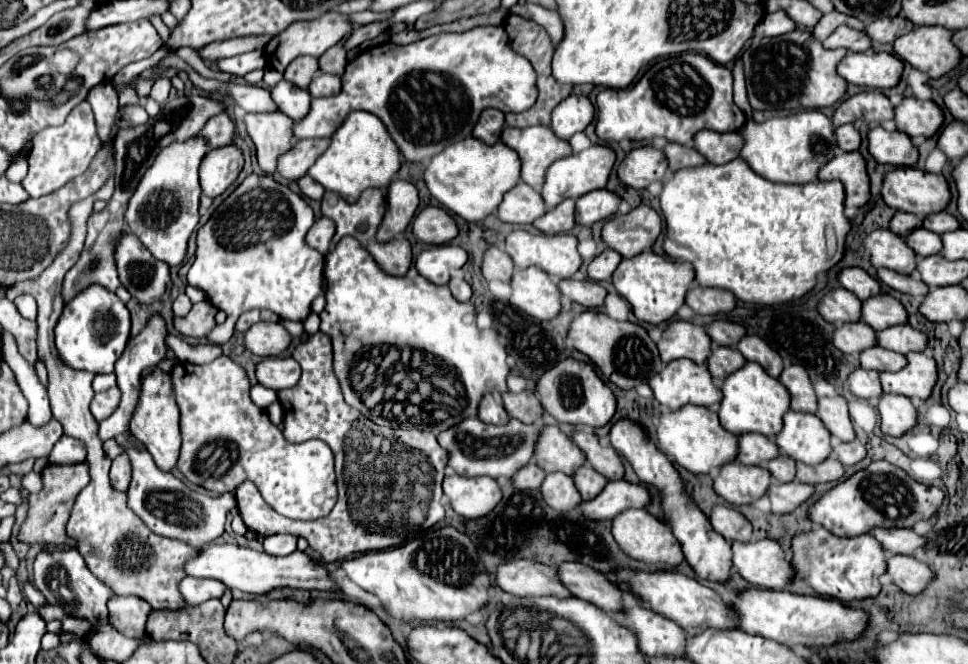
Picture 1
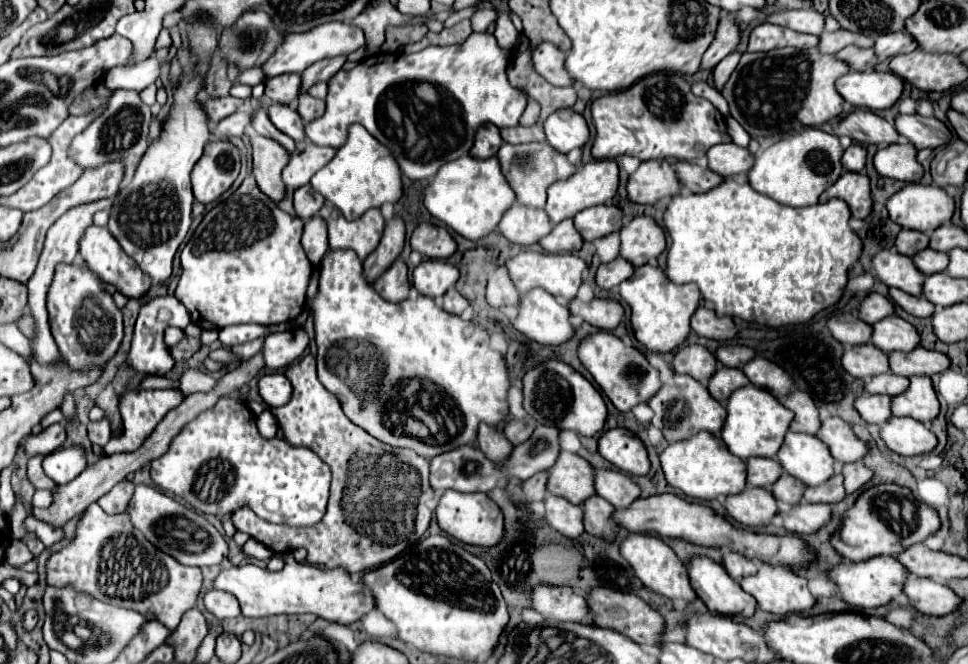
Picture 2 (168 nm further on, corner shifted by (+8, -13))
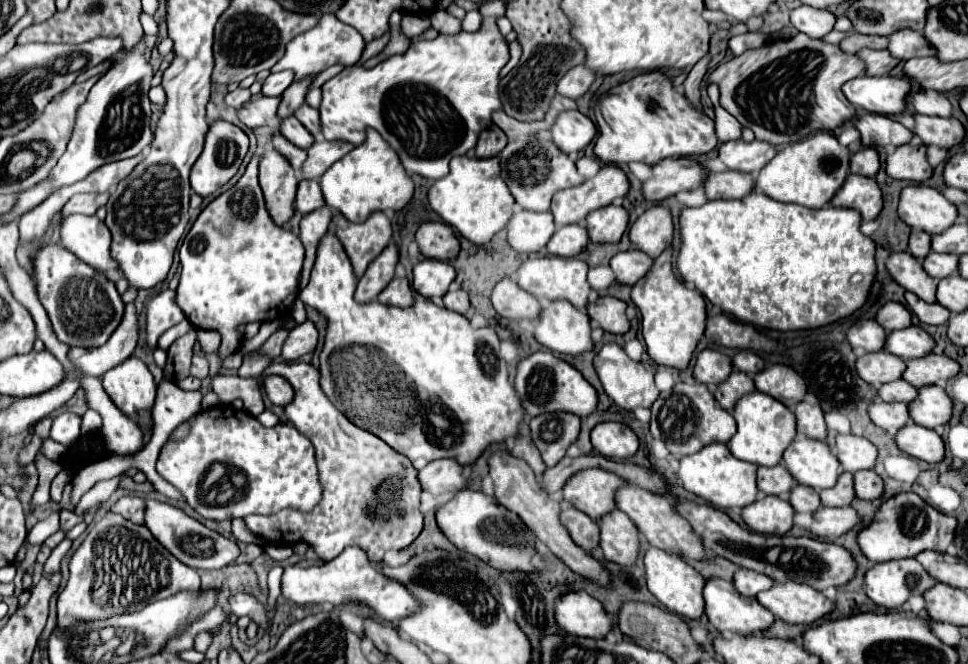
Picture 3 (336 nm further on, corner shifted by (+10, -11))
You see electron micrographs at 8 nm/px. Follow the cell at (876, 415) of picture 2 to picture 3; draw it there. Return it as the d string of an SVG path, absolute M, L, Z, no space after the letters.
M874 402L868 410L872 422L880 428L884 428L886 432L896 434L900 428L904 428L906 424L910 424L910 414L908 414L908 404L900 404L900 402Z

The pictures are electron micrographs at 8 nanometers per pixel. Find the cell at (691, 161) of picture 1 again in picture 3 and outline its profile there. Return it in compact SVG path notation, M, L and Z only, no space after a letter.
M708 172L704 182L704 190L708 200L728 200L728 198L744 198L754 190L754 176L746 172Z

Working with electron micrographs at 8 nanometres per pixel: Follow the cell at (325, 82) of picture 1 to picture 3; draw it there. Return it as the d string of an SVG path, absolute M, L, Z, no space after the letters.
M302 104L302 106L296 110L294 116L306 126L306 130L308 130L314 138L322 138L322 134L320 134L320 114L318 114L316 108L312 108L312 106L308 106L308 104Z

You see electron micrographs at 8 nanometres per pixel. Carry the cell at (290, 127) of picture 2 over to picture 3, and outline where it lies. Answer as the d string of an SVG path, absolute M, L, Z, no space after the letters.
M294 116L280 122L280 132L288 142L292 142L302 150L308 150L314 144L314 136Z

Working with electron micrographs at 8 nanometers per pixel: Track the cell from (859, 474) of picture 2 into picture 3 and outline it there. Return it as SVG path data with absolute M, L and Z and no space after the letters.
M860 470L854 474L854 490L862 500L876 500L884 494L884 482L874 470Z

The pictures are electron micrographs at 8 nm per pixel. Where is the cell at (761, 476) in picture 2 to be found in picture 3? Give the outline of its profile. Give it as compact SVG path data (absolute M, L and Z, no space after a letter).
M782 466L758 468L758 490L772 496L786 496L794 488L794 476Z

